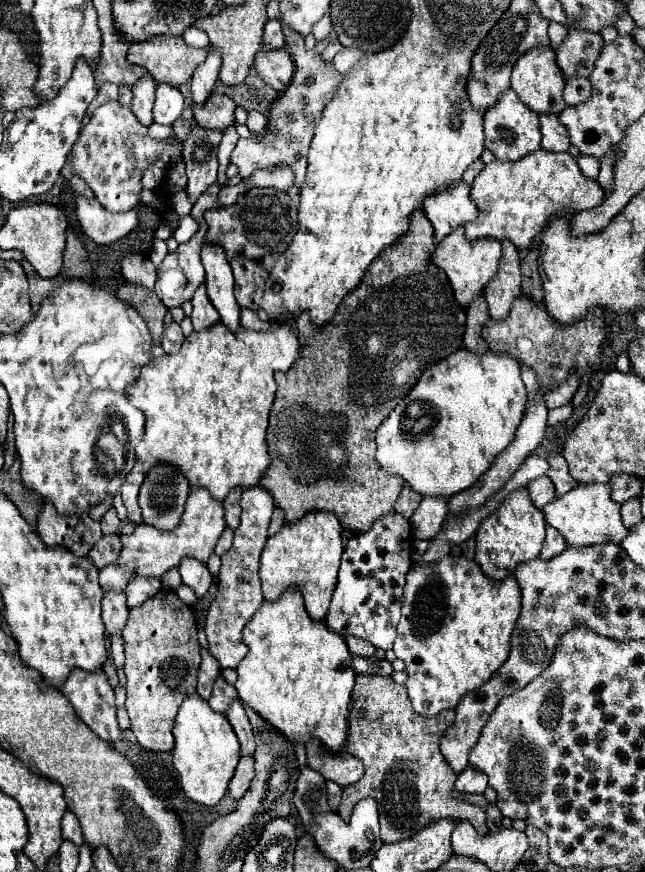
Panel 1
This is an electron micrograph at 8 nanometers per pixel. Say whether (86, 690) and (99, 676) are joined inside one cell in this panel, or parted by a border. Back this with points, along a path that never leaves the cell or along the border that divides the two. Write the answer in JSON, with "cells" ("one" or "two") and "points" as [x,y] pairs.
{"cells":"one","points":[[90,682]]}

